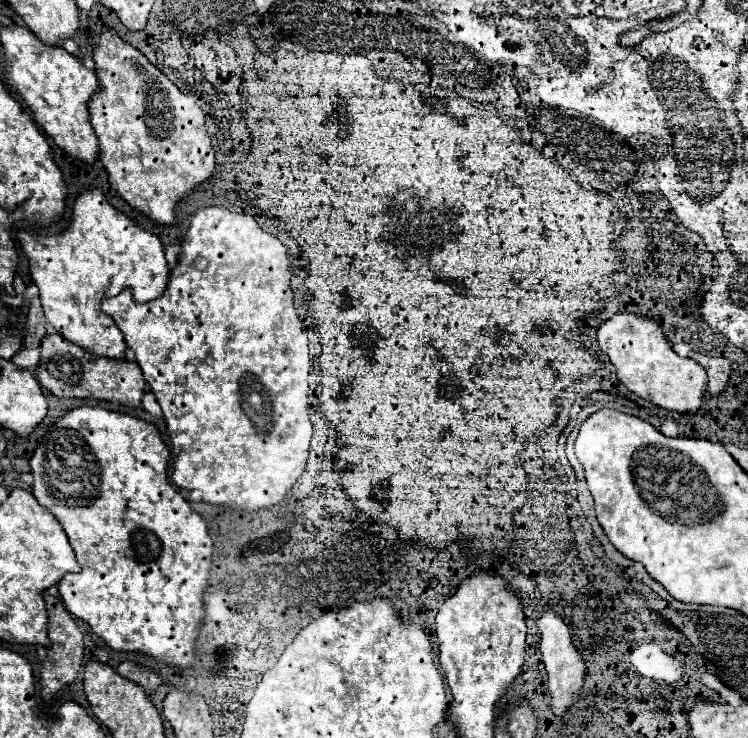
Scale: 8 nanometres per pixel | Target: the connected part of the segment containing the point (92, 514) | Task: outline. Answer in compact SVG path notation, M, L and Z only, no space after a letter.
M91 406L73 408L63 418L59 418L53 426L49 426L47 436L41 440L33 458L29 460L31 474L35 478L33 496L37 498L37 502L43 508L47 508L61 522L65 534L69 536L69 542L75 550L77 562L81 566L79 574L69 574L59 582L59 594L61 594L61 600L63 600L65 608L73 616L87 622L91 626L91 630L111 650L141 652L143 656L153 658L157 664L167 664L167 666L175 666L175 668L189 668L195 662L195 640L199 636L199 626L201 626L203 614L205 614L203 612L203 592L205 592L205 586L207 586L207 580L209 580L213 544L211 544L211 536L207 532L205 520L199 514L195 514L191 510L191 506L187 504L187 500L177 492L177 488L171 486L169 474L167 474L169 462L171 462L171 452L161 442L159 430L153 424L149 424L145 420L139 420L135 416L129 416L129 414L109 412L105 408L91 408Z

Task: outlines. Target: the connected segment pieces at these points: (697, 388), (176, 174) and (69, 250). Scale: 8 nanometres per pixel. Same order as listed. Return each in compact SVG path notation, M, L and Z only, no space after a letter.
M615 314L599 326L597 340L615 366L617 380L639 398L679 414L693 414L701 408L707 392L707 374L703 366L691 358L677 356L653 320L635 314Z
M103 30L93 60L101 90L91 98L89 110L91 124L101 144L101 162L109 174L109 184L127 204L131 204L131 208L143 212L155 224L175 226L175 206L215 170L215 152L205 130L205 114L191 94L183 94L137 48L123 42L115 30Z
M91 188L85 190L73 206L73 218L69 228L63 234L57 236L43 236L39 232L17 232L17 238L23 246L23 252L29 258L29 272L33 282L39 288L39 298L45 310L47 322L53 326L57 334L61 334L65 340L85 348L87 352L103 358L123 360L127 344L121 336L121 330L117 330L115 322L103 314L101 300L105 298L105 292L111 286L111 296L117 296L125 288L133 288L133 300L143 304L149 300L159 298L169 282L169 268L163 252L163 244L157 236L145 232L135 222L131 222L125 214L115 210L103 196L101 190Z

